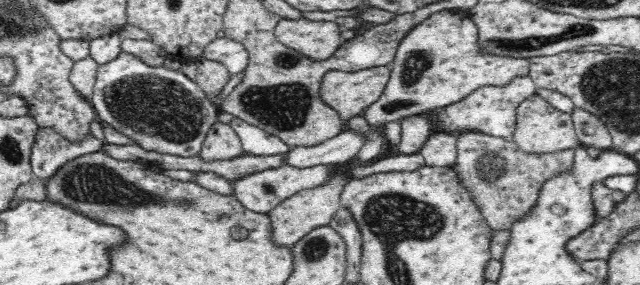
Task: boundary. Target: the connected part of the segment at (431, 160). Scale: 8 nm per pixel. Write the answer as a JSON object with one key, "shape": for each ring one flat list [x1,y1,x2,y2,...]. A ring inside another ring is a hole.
{"shape":[[434,132,421,147,420,153,426,166,448,167,457,158,457,135,455,133]]}

